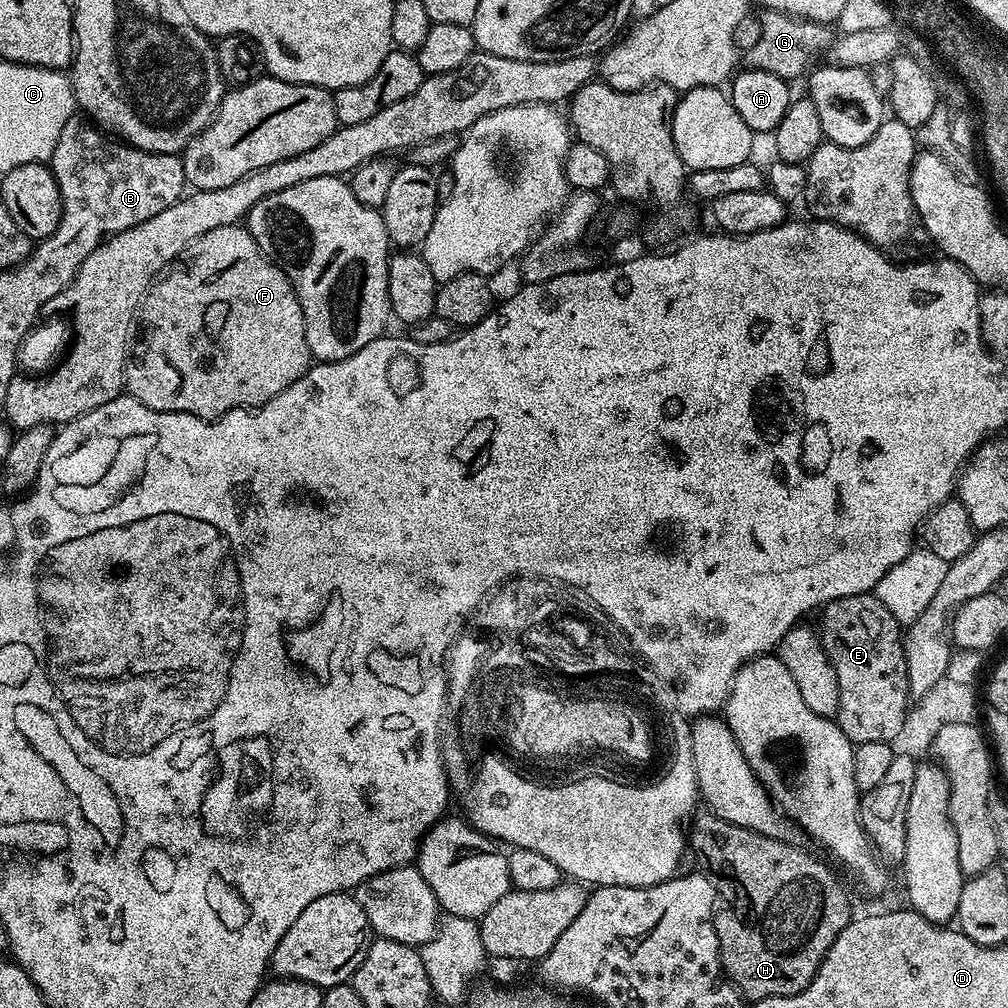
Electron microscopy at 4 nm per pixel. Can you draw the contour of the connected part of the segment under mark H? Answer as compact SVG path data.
M707 810L698 812L690 820L690 848L696 851L701 864L699 867L716 891L716 910L712 921L718 934L720 967L727 983L748 1002L793 996L806 990L838 934L842 934L842 930L854 919L852 904L839 878L822 861L796 848L800 846L795 843L734 826Z

